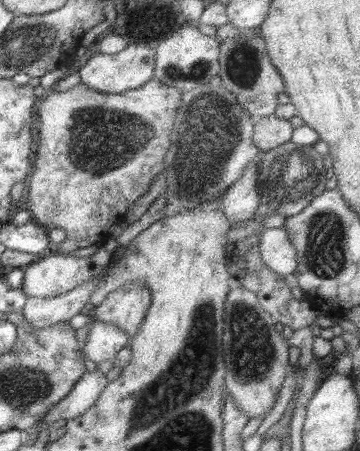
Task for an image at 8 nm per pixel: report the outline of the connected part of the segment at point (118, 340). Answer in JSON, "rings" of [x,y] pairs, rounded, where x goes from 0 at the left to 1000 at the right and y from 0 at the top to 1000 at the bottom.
{"rings":[[[269,710],[244,738],[231,778],[264,807],[292,798],[319,798],[325,785],[364,763],[367,747],[353,734],[314,716]]]}

